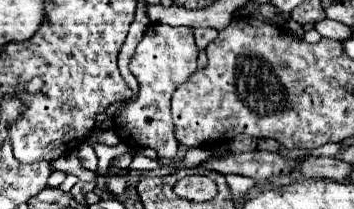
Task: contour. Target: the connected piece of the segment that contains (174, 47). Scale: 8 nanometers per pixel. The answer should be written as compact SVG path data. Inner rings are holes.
M151 23L147 27L129 61L129 69L139 81L139 97L131 105L119 109L113 117L113 129L125 145L151 147L157 151L157 157L175 159L179 145L173 133L171 95L177 85L185 83L197 69L197 51L191 27L171 27L161 23Z

